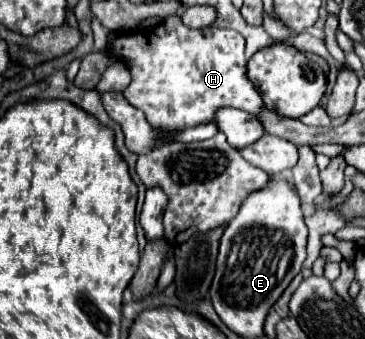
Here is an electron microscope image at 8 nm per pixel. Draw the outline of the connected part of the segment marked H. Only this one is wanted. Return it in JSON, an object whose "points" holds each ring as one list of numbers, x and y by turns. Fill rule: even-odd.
{"points":[[178,16,172,20,164,20,154,28,138,28,132,32,110,32,108,34,108,50,120,58,130,74,132,82,124,90,124,98,142,110,146,114,146,120,152,128,160,128,162,134,176,136,184,132,186,128,194,128,200,124,214,122,216,112,220,108,232,106,246,110,254,116,260,116,264,102,254,88,254,84,246,76,246,58,244,58,244,38,236,30,226,30,226,28,200,28,192,30,182,24]]}

